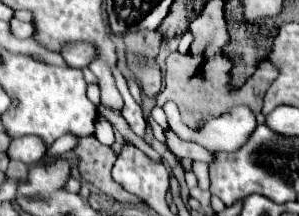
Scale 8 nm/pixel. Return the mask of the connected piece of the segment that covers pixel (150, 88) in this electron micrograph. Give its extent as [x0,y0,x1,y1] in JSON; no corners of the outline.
[123,31,161,97]

